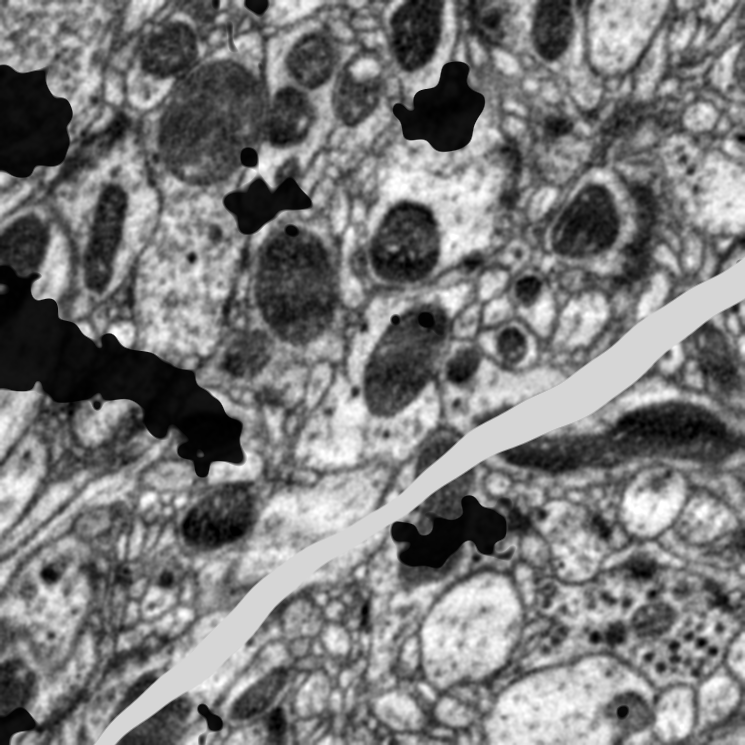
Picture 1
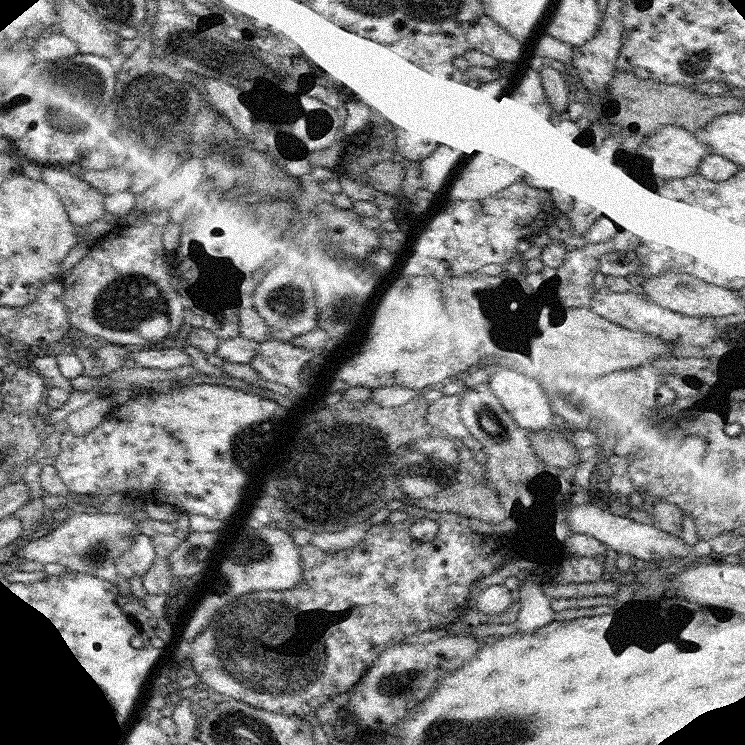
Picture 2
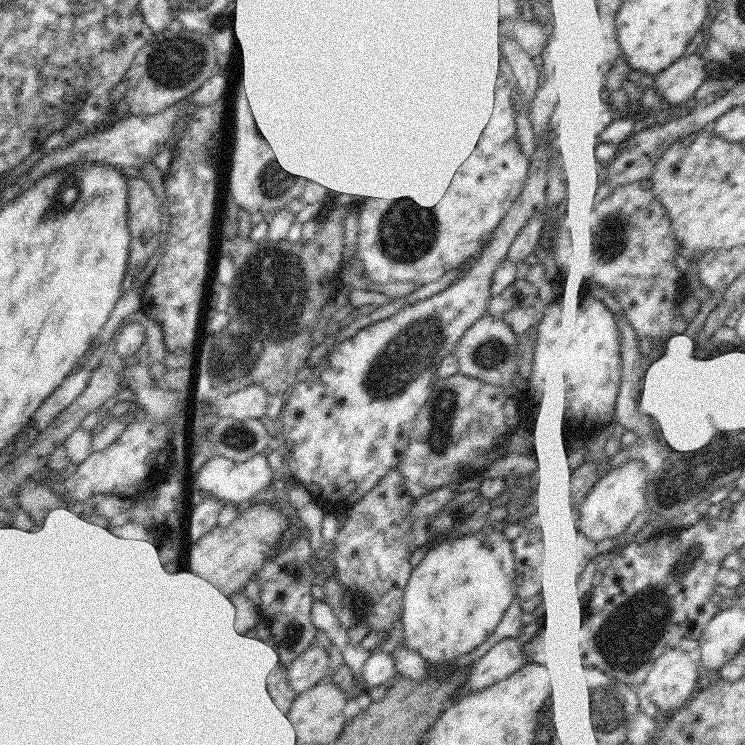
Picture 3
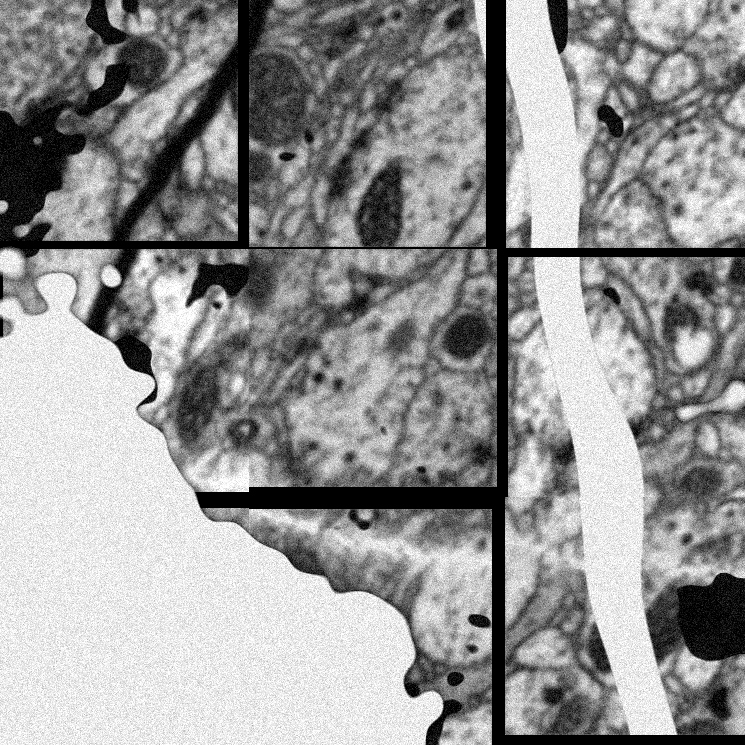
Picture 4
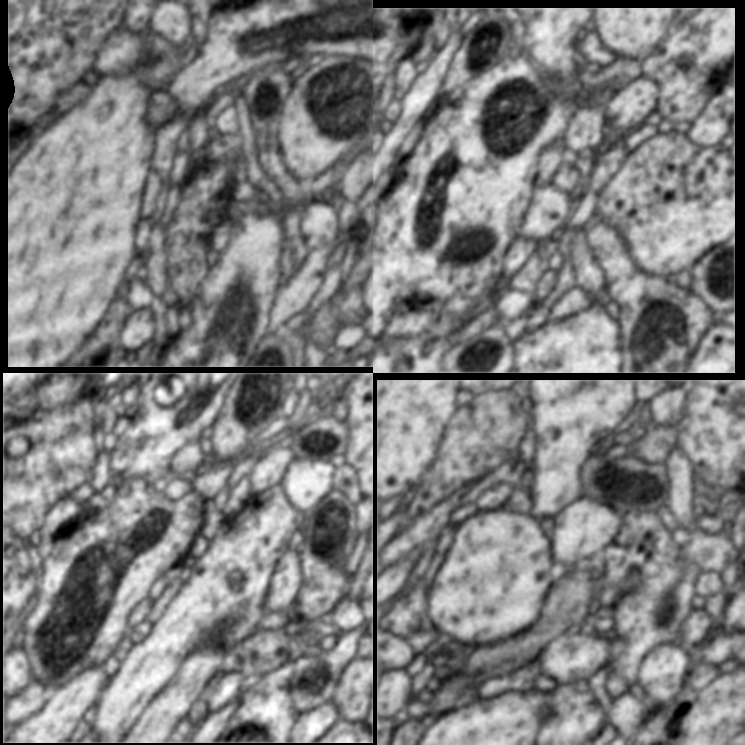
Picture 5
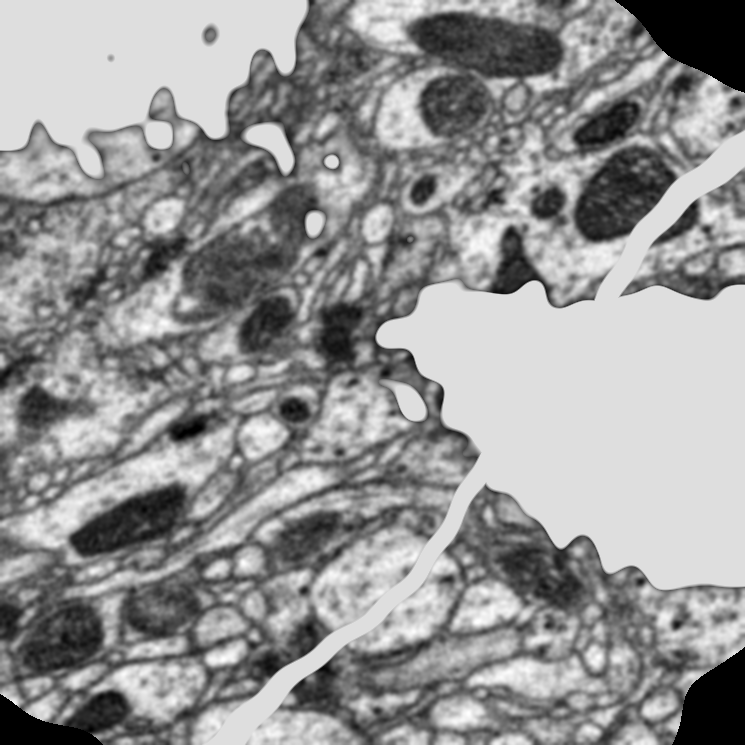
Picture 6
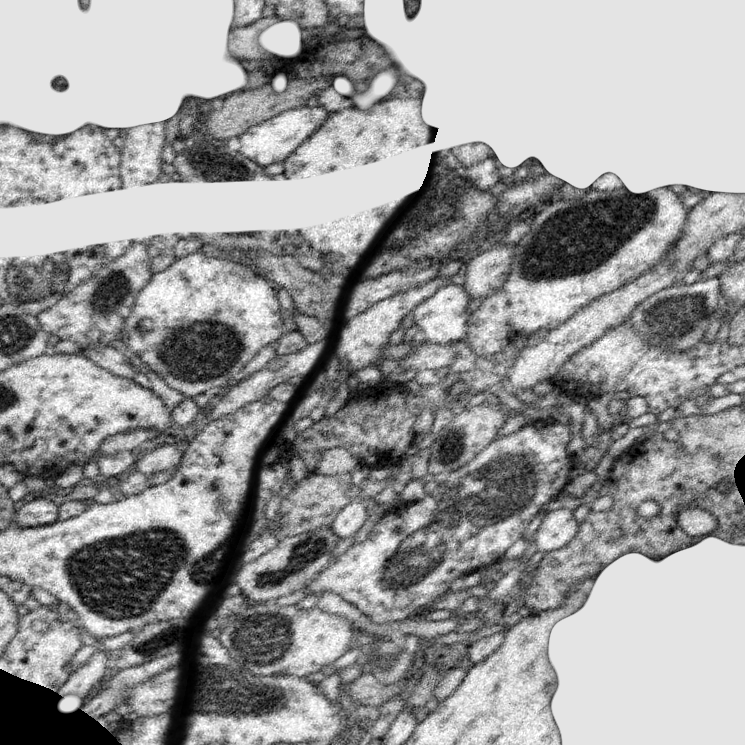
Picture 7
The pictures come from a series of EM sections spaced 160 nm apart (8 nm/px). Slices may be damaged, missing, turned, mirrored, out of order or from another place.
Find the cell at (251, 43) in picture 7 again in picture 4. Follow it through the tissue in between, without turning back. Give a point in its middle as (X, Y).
(551, 648)

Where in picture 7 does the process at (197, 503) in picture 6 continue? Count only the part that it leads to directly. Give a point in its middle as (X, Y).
(485, 274)

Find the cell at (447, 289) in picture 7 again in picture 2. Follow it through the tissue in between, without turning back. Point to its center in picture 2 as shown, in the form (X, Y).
(525, 399)

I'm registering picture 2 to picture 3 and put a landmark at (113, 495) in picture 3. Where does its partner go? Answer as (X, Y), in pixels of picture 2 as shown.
(617, 503)

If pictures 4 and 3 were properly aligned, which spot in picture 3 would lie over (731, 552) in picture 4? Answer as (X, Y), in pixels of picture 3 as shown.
(706, 566)

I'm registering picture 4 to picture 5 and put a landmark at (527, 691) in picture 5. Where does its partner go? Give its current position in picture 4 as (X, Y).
(522, 676)

